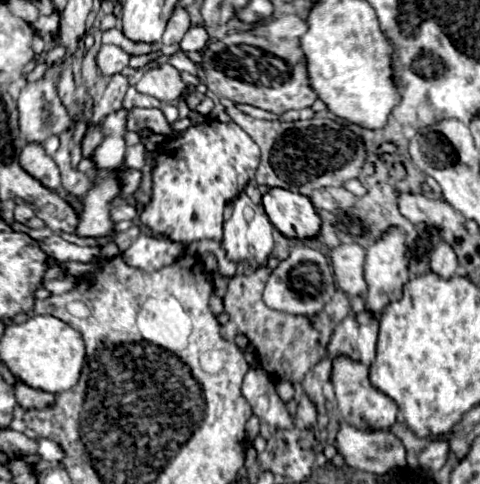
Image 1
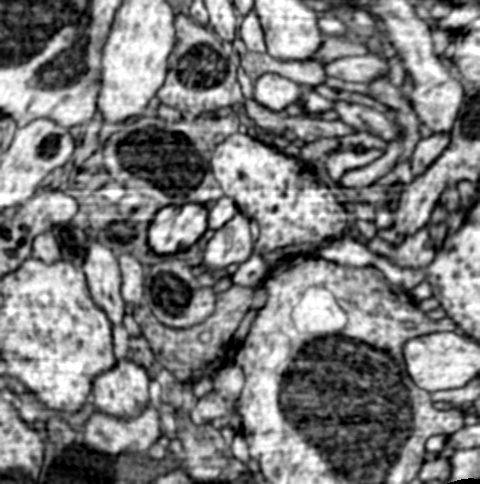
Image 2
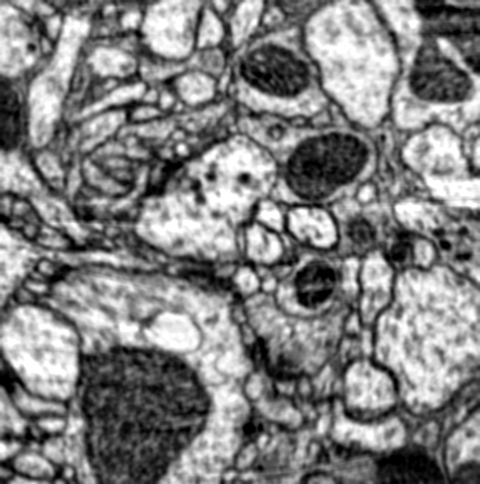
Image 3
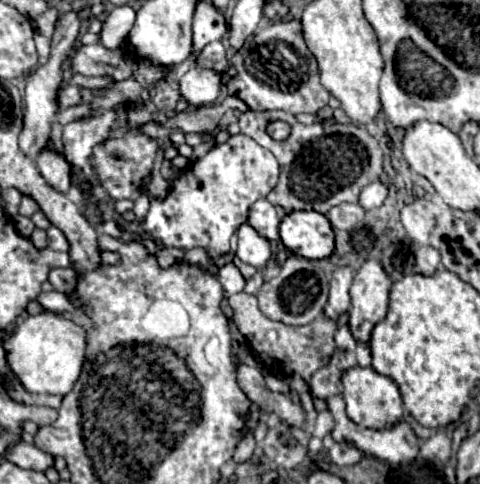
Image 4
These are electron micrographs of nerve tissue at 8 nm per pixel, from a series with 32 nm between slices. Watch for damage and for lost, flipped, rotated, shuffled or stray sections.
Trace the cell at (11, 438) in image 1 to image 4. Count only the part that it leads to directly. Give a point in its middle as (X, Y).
(28, 457)

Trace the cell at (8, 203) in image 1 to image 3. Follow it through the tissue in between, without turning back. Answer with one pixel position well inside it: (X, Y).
(4, 203)

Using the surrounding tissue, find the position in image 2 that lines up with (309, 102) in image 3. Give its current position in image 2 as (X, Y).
(174, 95)

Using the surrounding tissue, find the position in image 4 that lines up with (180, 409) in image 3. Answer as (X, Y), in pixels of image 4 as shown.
(177, 400)

